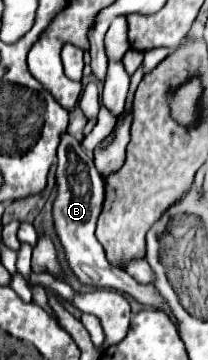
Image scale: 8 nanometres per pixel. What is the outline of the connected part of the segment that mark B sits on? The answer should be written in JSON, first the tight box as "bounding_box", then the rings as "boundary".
{"bounding_box":[53,133,179,327],"boundary":[[[69,133],[61,135],[61,143],[57,147],[57,197],[53,201],[53,225],[57,239],[65,251],[65,259],[77,277],[81,285],[91,285],[91,287],[109,287],[117,289],[121,293],[129,293],[135,297],[139,303],[161,309],[167,313],[167,317],[173,321],[175,327],[179,327],[173,311],[165,303],[165,299],[159,295],[159,291],[153,285],[141,285],[137,283],[131,275],[125,271],[111,267],[109,261],[105,259],[105,251],[101,251],[101,243],[95,239],[95,223],[103,207],[103,197],[105,197],[105,181],[97,173],[93,159],[87,155],[83,145],[73,139]]]}

